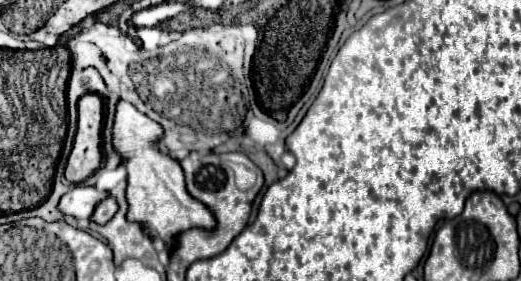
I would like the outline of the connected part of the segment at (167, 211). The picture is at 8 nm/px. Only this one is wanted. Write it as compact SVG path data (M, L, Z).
M118 99L116 113L112 121L112 147L120 155L122 165L128 173L126 185L126 201L128 201L128 221L136 221L144 225L146 233L152 241L160 239L168 251L174 251L176 237L188 229L206 229L212 231L216 227L214 213L200 201L196 201L184 181L184 171L180 163L166 151L160 149L160 139L164 129L158 121L140 113L134 105L124 99Z

